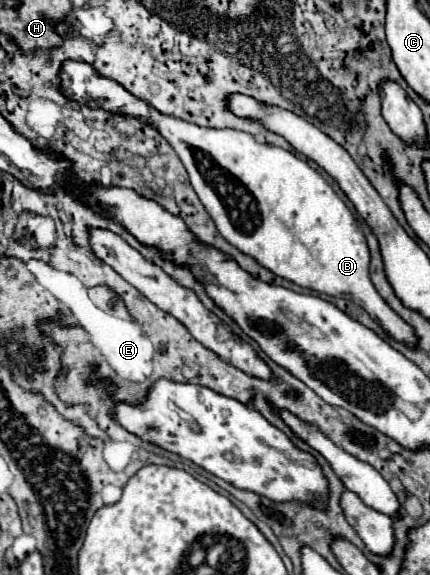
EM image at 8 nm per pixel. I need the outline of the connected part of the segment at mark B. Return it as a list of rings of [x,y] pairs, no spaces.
[[[81,61],[63,63],[61,79],[67,99],[153,123],[177,151],[197,197],[231,245],[283,279],[361,305],[393,339],[413,343],[413,329],[391,311],[371,283],[369,247],[351,209],[305,159],[259,143],[243,131],[207,129],[161,115]]]

